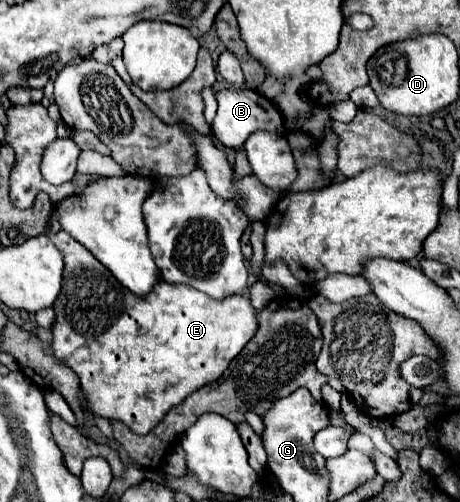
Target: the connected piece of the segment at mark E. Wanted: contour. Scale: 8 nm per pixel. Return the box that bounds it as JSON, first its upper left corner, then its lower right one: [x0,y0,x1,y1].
[53,230,257,434]

